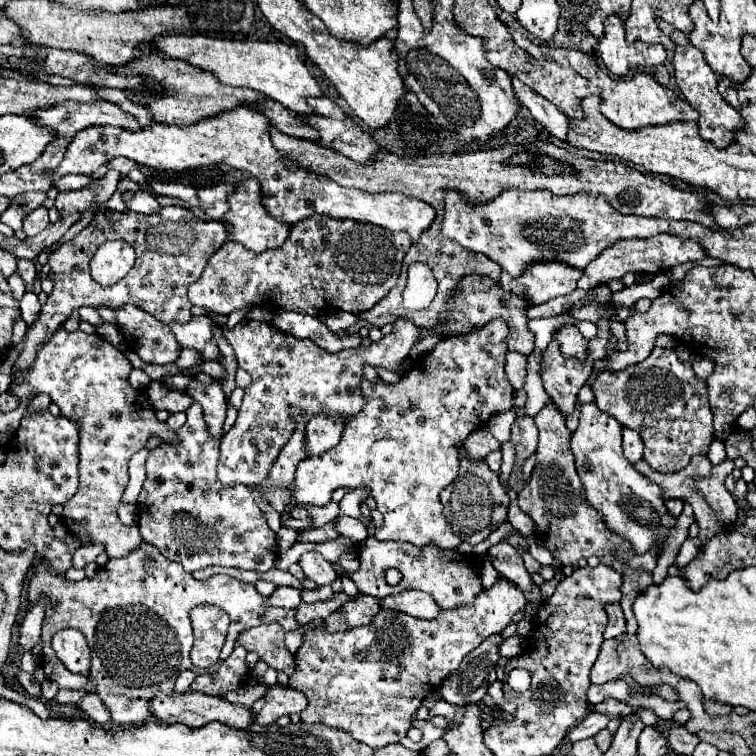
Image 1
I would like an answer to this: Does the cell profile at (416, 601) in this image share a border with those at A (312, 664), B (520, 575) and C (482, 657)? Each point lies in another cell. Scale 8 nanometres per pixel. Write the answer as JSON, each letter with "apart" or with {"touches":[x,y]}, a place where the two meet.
{"A":{"touches":[411,615]},"B":"apart","C":"apart"}

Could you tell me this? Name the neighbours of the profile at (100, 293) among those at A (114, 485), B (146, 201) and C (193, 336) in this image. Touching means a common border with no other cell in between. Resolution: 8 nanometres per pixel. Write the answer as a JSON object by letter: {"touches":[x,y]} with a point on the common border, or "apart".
{"A":{"touches":[35,356]},"B":{"touches":[144,213]},"C":{"touches":[180,323]}}

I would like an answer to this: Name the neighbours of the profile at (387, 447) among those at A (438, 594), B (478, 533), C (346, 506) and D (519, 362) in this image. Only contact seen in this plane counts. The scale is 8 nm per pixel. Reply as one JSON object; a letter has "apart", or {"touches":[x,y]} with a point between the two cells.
{"A":{"touches":[413,544]},"B":{"touches":[441,503]},"C":{"touches":[362,488]},"D":{"touches":[506,373]}}

